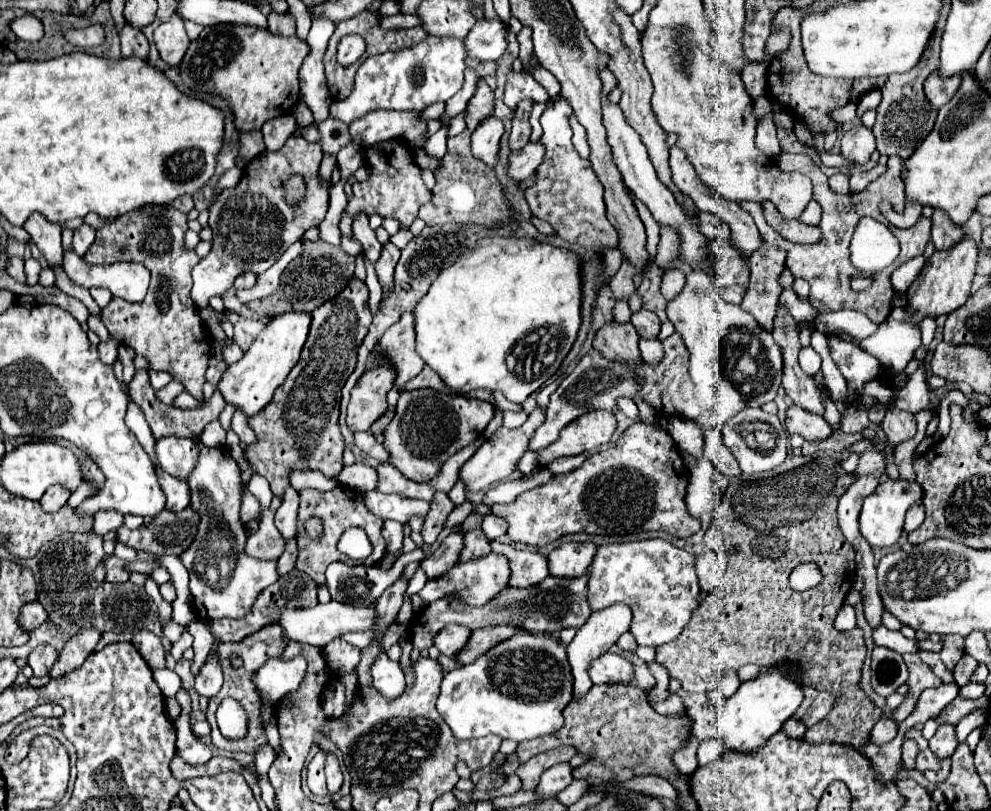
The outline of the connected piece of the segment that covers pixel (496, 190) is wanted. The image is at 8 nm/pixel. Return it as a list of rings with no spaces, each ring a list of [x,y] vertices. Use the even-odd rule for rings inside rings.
[[[468,130],[460,132],[454,138],[448,138],[448,152],[440,160],[440,166],[436,168],[434,176],[436,184],[432,190],[432,194],[434,194],[432,202],[424,204],[418,214],[418,217],[422,218],[428,226],[436,226],[436,224],[444,224],[444,222],[456,222],[457,224],[474,222],[474,224],[484,224],[484,226],[508,224],[510,208],[504,202],[502,186],[498,184],[494,170],[488,164],[484,164],[472,156]],[[444,202],[448,204],[446,208],[450,208],[450,212],[444,212],[444,206],[440,206]]]

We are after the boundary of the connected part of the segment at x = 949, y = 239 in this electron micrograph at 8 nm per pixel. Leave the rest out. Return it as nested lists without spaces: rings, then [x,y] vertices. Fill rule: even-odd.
[[[942,210],[934,212],[934,216],[932,216],[932,244],[934,244],[934,250],[952,248],[964,236],[966,236],[966,230],[954,226],[946,212],[942,212]]]

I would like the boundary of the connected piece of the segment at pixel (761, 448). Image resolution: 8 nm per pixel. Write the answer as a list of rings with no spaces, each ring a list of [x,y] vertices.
[[[748,408],[748,410],[742,410],[736,416],[732,416],[724,424],[722,436],[724,436],[724,446],[738,460],[744,476],[764,474],[776,466],[780,466],[786,458],[786,440],[788,440],[786,430],[776,414],[768,414],[762,408]]]

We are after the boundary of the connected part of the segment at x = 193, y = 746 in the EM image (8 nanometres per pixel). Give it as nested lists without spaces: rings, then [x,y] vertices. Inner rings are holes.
[[[180,689],[175,697],[182,706],[182,714],[174,724],[176,736],[178,736],[178,754],[184,758],[184,762],[188,762],[192,766],[206,764],[212,758],[212,752],[190,730],[191,698],[184,689]]]

